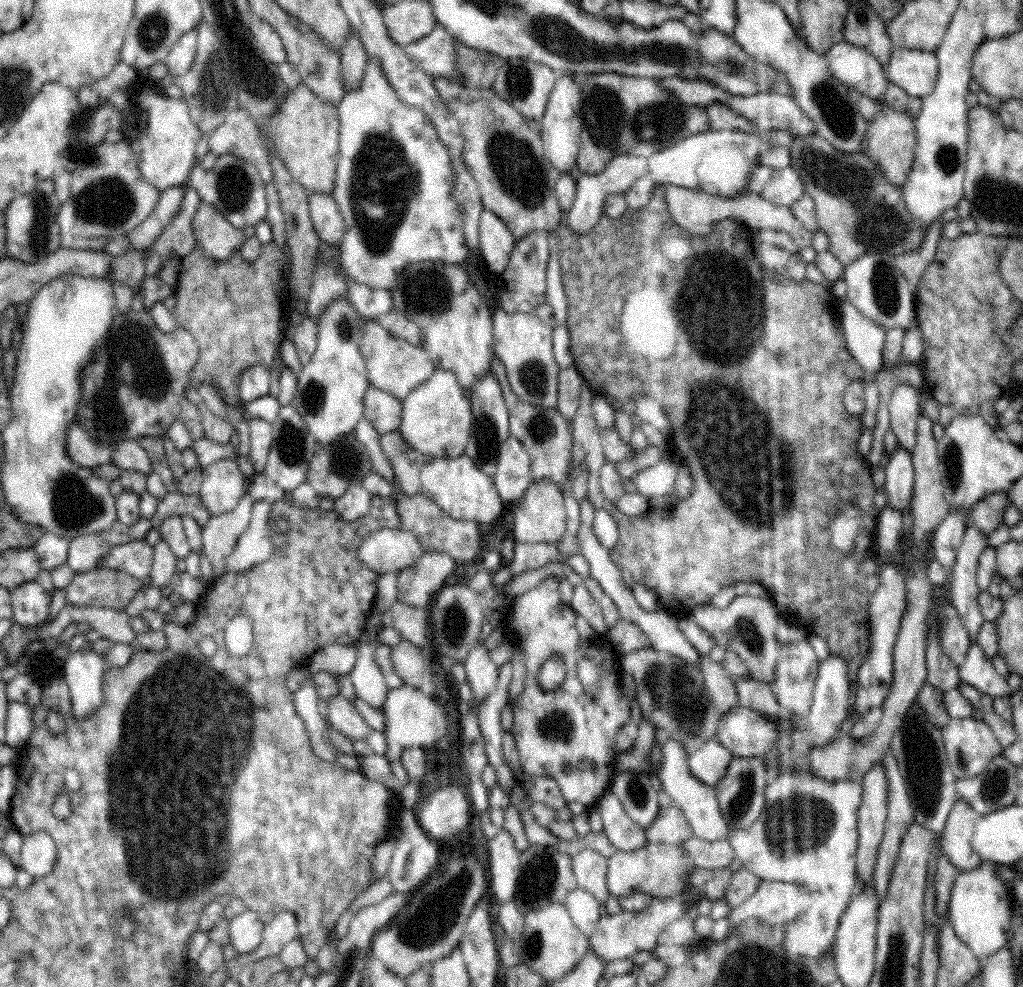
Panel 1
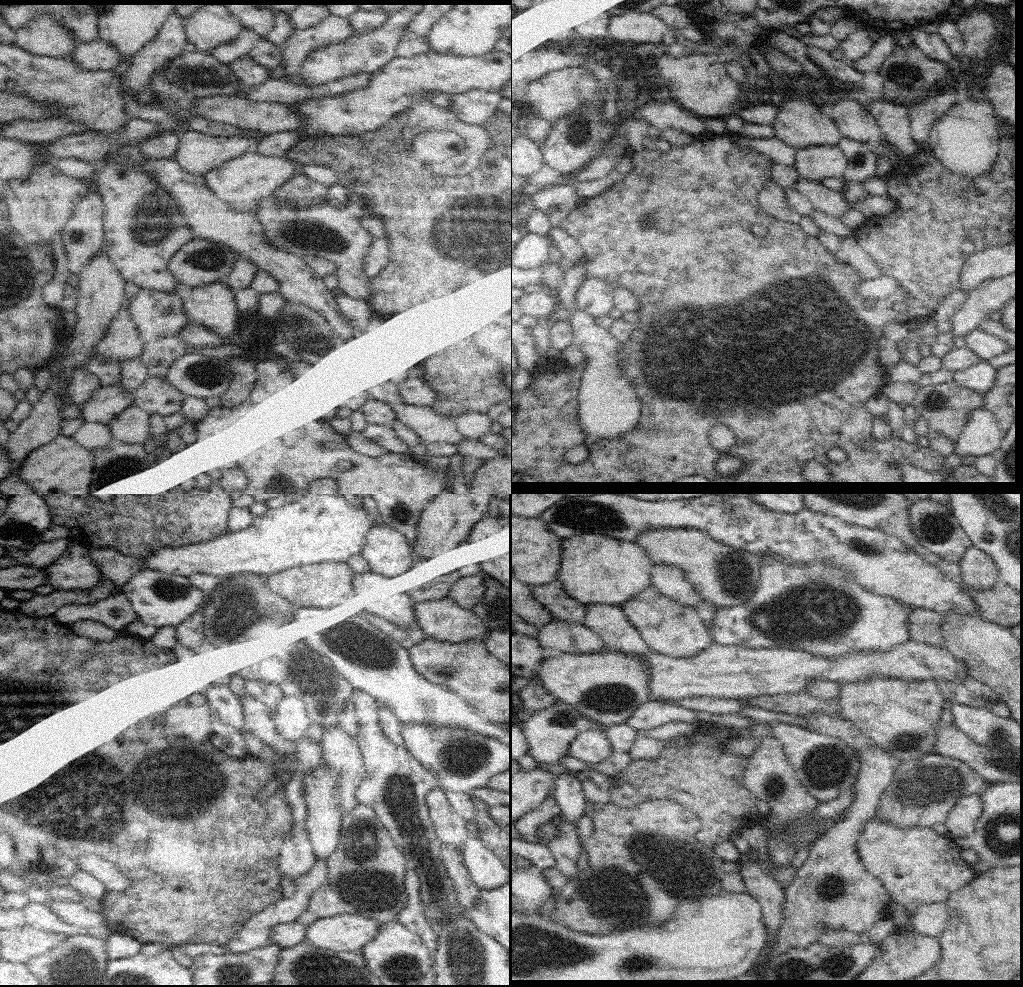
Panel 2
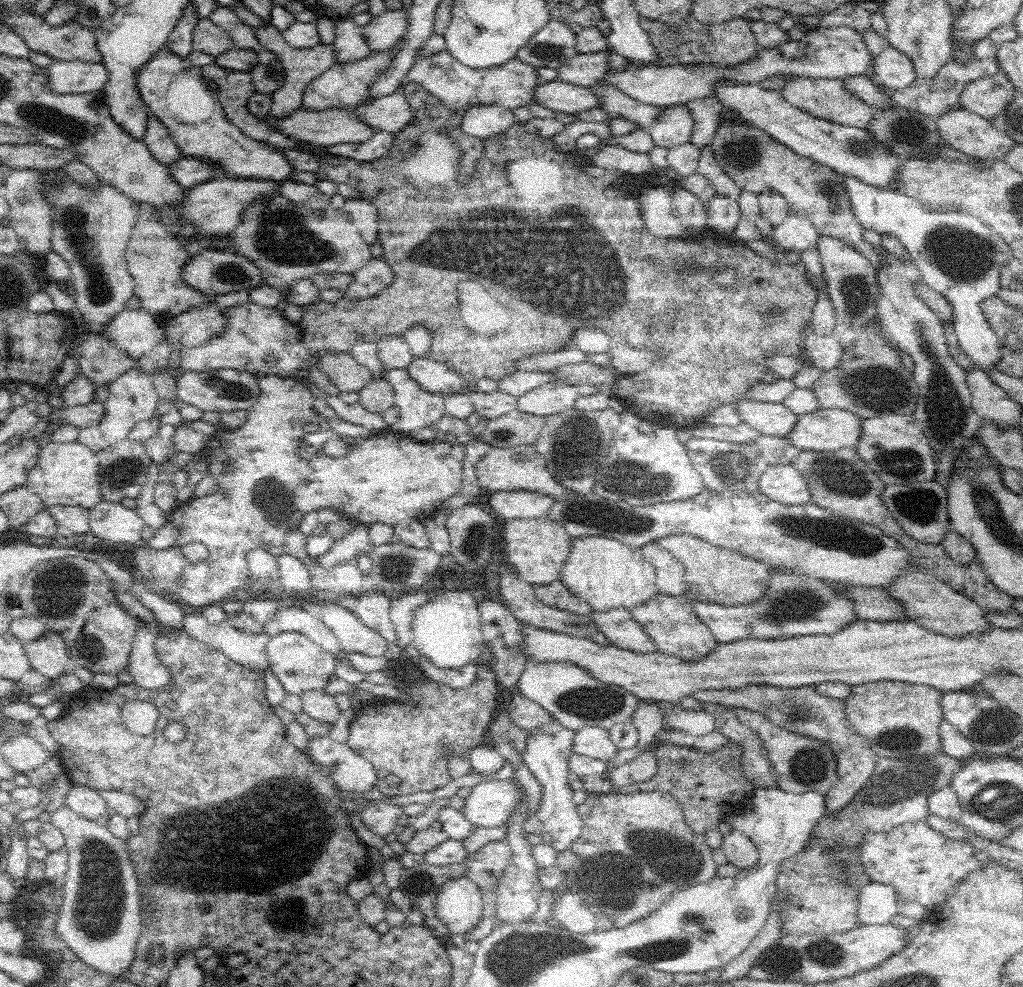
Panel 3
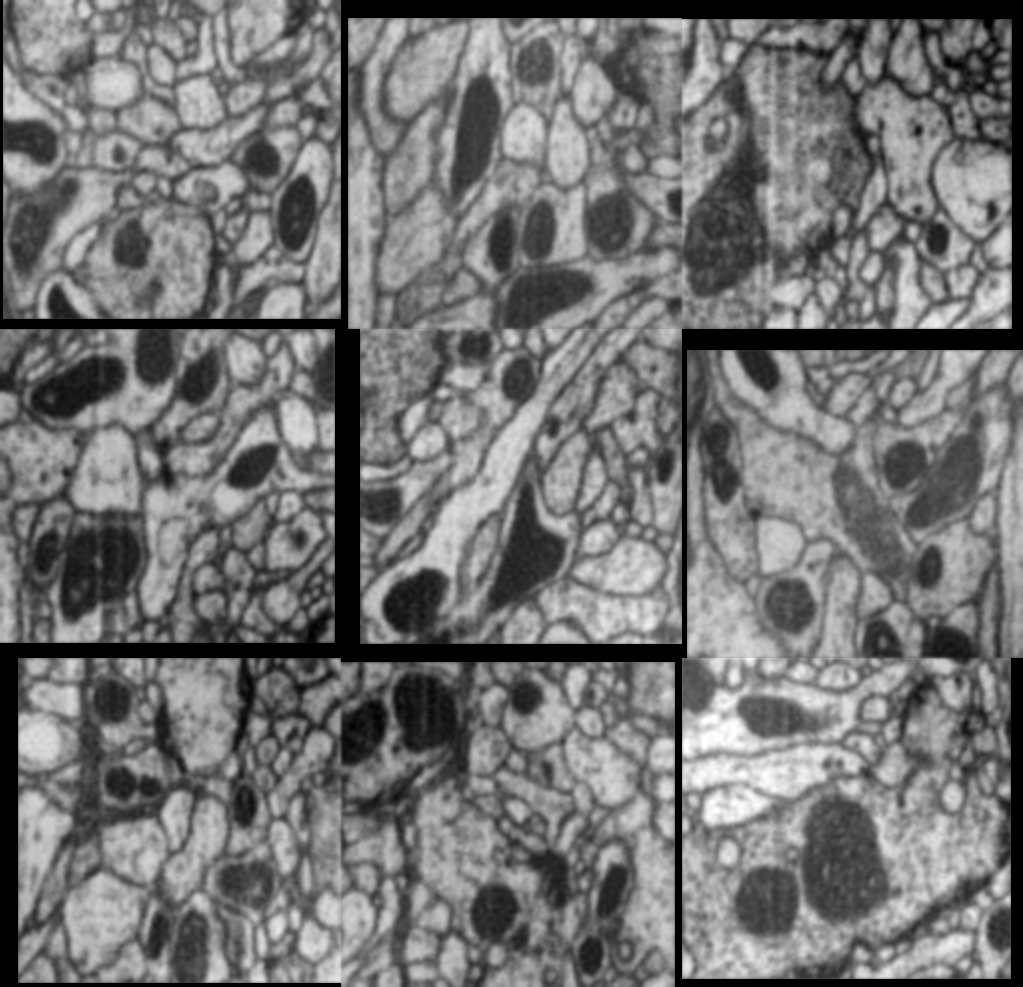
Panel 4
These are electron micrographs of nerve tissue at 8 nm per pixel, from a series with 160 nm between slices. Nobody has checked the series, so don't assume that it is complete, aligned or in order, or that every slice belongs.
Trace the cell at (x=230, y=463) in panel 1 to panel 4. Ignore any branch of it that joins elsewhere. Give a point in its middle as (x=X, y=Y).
(x=197, y=101)

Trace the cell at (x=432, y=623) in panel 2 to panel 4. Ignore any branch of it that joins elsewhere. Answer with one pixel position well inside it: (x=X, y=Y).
(x=519, y=638)

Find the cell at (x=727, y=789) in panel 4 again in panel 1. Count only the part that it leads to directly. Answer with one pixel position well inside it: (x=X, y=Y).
(x=37, y=856)

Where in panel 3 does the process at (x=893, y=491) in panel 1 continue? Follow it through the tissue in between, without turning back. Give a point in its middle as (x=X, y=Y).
(x=560, y=97)

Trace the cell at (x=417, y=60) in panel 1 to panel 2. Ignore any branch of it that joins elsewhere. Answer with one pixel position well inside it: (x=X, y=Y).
(x=935, y=524)

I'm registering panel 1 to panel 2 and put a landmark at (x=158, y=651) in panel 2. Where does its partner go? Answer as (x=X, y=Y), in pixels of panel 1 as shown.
(x=821, y=310)

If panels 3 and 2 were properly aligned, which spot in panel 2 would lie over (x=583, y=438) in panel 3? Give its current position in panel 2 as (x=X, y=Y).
(x=82, y=957)

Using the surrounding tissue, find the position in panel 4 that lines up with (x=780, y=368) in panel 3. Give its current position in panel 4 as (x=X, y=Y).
(x=634, y=125)

